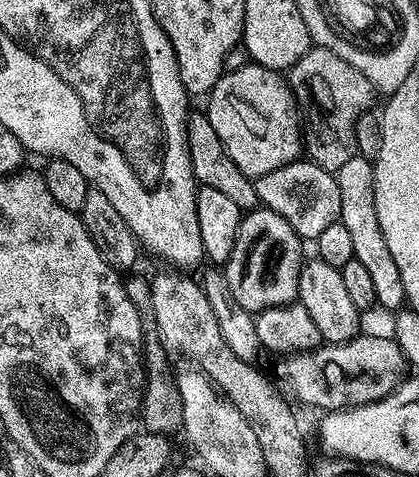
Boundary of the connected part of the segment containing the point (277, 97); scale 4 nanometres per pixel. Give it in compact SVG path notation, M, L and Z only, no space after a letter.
M253 61L235 71L226 71L210 90L205 103L204 114L208 117L208 121L212 121L212 129L216 129L220 145L224 145L228 157L236 161L236 169L240 169L246 175L257 177L264 173L272 173L272 169L280 169L293 163L303 154L304 127L300 122L298 100L294 98L289 82L279 72L262 67Z

